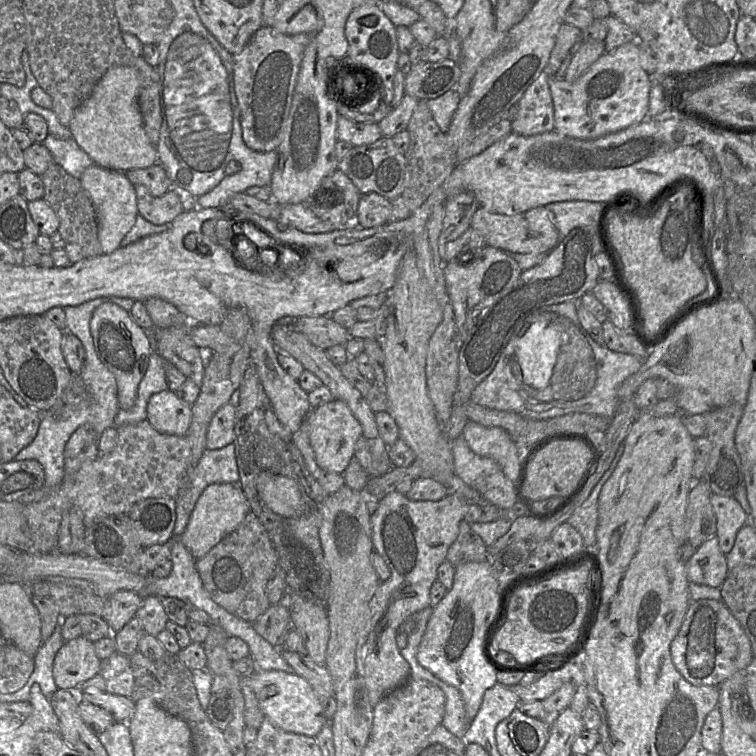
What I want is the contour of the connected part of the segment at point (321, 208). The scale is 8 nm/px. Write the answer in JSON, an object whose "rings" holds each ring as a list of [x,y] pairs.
{"rings":[[[336,169],[326,176],[318,189],[307,199],[305,204],[317,217],[331,225],[331,230],[350,230],[359,227],[358,204],[361,193],[351,179]]]}

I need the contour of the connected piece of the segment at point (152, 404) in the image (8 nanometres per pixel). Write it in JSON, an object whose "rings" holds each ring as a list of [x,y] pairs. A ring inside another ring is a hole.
{"rings":[[[170,390],[153,394],[147,404],[147,420],[160,433],[186,436],[192,417],[192,406]]]}

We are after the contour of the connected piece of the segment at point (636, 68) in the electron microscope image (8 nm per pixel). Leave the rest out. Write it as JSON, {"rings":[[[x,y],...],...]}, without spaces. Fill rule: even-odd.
{"rings":[[[637,41],[624,44],[613,52],[605,52],[574,82],[551,75],[548,82],[554,104],[554,131],[565,136],[593,140],[647,118],[652,83],[651,76],[641,66]]]}

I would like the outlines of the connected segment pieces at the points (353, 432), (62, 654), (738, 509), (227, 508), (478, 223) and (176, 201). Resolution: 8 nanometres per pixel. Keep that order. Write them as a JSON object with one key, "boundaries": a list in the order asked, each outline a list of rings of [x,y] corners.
{"boundaries":[[[[334,399],[312,408],[305,422],[317,464],[329,472],[342,474],[354,456],[358,438],[363,435],[359,421],[342,400]]],[[[83,636],[64,643],[53,662],[53,677],[58,689],[73,691],[80,684],[99,674],[101,660],[97,657],[94,643]]],[[[711,494],[710,501],[716,515],[716,536],[726,555],[731,551],[739,529],[748,522],[748,515],[734,497]]],[[[239,484],[209,485],[199,497],[185,531],[179,538],[191,555],[198,560],[234,531],[250,511],[250,504]]],[[[478,206],[471,219],[471,227],[484,237],[487,245],[520,254],[548,254],[564,238],[555,228],[545,206],[515,215],[497,214]]],[[[141,184],[134,185],[134,189],[138,213],[155,225],[171,223],[184,211],[182,195],[174,189],[159,197],[151,195]]]]}

